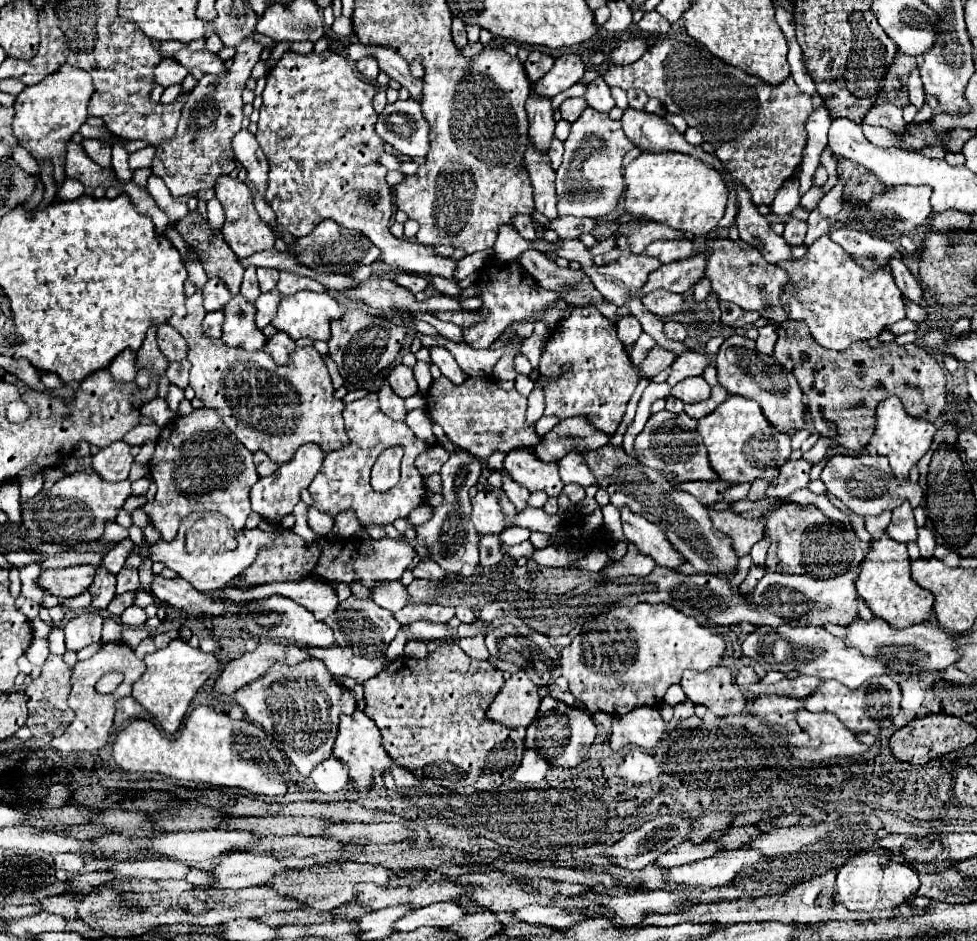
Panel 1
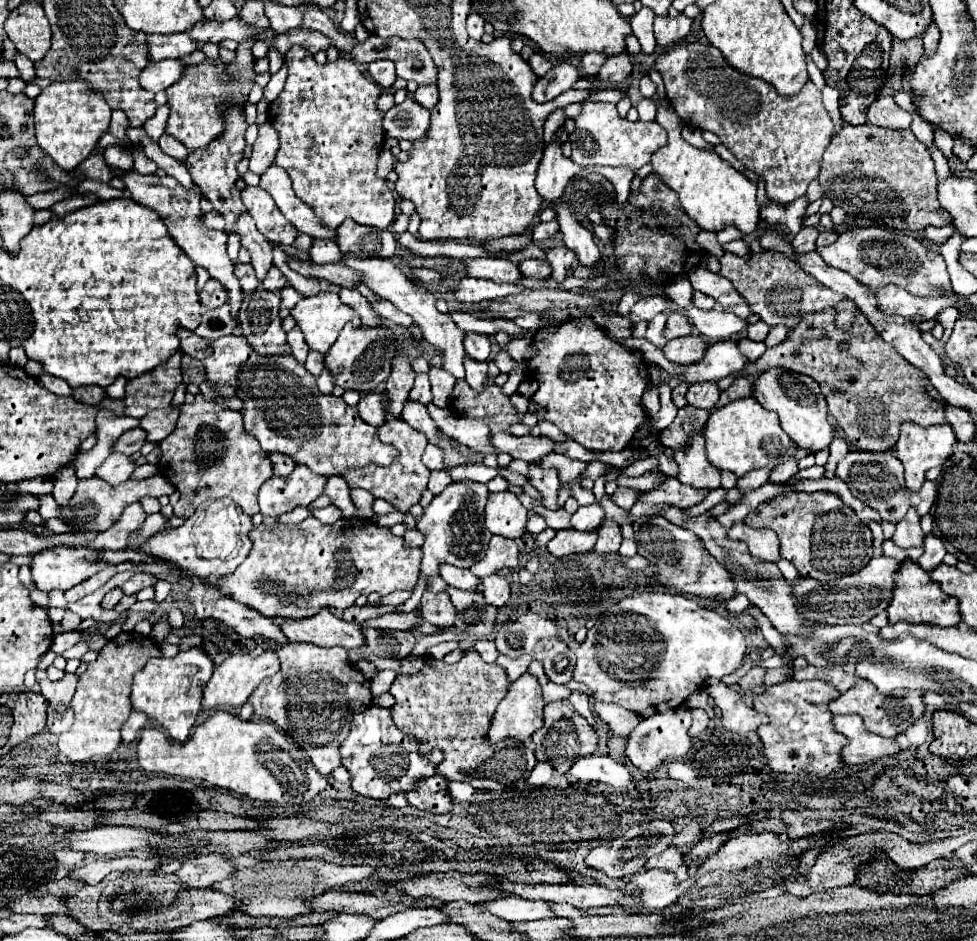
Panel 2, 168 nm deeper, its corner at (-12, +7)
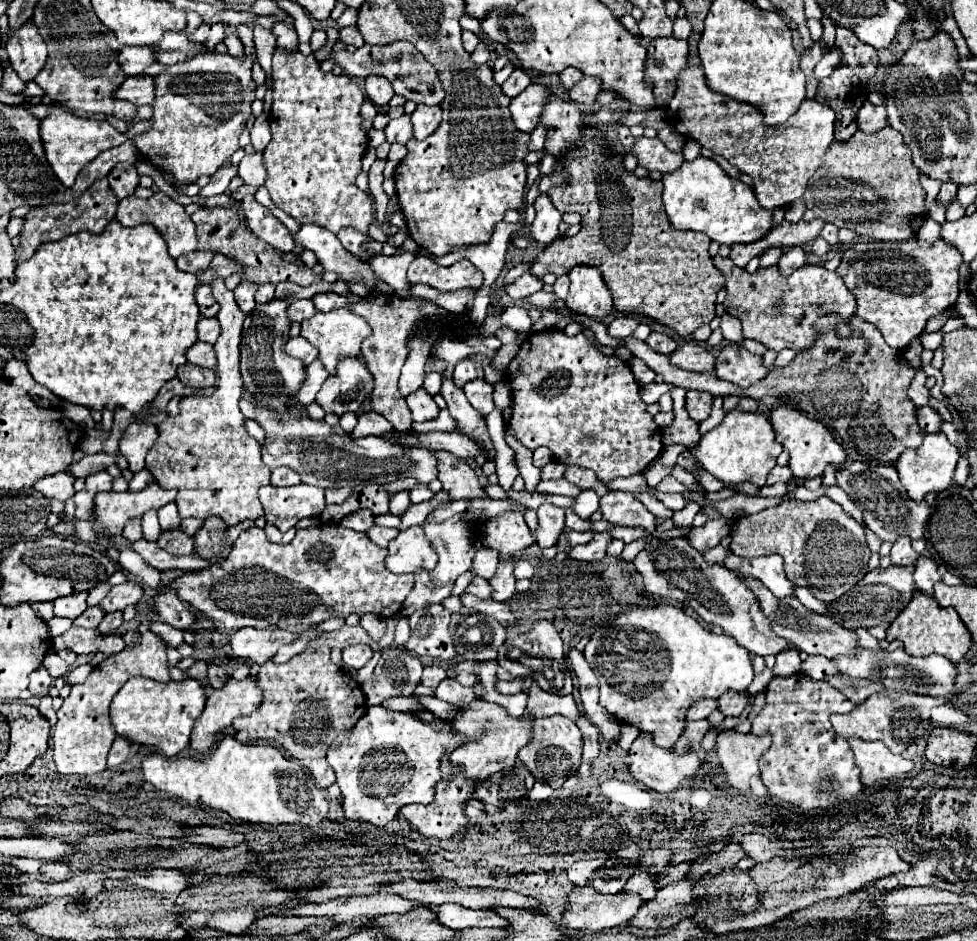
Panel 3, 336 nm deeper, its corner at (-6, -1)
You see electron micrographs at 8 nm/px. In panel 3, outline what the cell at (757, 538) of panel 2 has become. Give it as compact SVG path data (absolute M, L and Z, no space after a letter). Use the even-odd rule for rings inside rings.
M729 536L721 540L721 546L727 550L725 566L729 570L739 570L747 576L761 580L779 598L793 596L793 584L783 572L783 558L779 554L767 554L761 558L741 558L737 554L729 554Z

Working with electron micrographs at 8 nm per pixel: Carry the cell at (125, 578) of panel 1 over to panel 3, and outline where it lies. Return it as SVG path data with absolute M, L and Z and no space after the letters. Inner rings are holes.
M125 582L119 586L113 586L111 592L103 598L101 608L105 612L115 612L115 610L125 610L129 604L137 604L143 598L143 586L137 582Z

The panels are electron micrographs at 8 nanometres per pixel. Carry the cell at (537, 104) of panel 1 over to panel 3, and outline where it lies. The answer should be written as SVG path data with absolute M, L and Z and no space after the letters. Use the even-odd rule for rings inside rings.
M539 194L535 200L535 220L531 224L531 236L537 242L551 244L559 232L559 222L561 222L561 212L553 206L549 194Z

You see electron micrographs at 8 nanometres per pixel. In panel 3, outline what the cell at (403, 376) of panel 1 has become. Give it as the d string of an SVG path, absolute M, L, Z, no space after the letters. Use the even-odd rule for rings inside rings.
M419 388L419 390L415 390L413 394L409 394L409 396L407 396L407 406L409 406L415 422L433 420L433 418L437 418L437 414L439 414L439 406L435 404L433 396L431 396L425 388Z

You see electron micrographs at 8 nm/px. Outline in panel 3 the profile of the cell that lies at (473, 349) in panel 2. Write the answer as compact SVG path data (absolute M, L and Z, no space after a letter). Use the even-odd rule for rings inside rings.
M463 358L455 370L453 370L453 382L461 388L465 382L475 380L477 378L477 370L475 370L475 362L471 358Z

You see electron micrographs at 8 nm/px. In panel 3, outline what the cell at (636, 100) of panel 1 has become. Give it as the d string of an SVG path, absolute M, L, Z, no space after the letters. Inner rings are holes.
M665 36L653 38L647 48L645 62L645 82L653 86L653 94L659 108L667 108L667 100L675 92L675 76L687 64L689 46L687 40Z

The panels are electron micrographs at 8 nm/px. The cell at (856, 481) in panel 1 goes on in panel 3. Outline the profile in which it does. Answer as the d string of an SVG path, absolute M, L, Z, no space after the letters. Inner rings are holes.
M867 460L859 462L847 462L841 470L837 470L837 484L849 494L849 498L861 508L865 524L881 538L887 542L895 542L899 536L907 534L913 540L923 536L923 524L929 520L931 506L921 500L921 502L911 502L899 482L897 468L891 464L875 464Z

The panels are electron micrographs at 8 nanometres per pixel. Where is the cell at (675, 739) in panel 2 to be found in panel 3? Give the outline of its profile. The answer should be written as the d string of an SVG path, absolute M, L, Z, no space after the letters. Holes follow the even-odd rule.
M641 734L629 750L631 776L655 792L671 792L685 778L693 776L699 768L699 758L689 754L673 754L671 750L663 750L661 746L653 746L653 738L649 734Z

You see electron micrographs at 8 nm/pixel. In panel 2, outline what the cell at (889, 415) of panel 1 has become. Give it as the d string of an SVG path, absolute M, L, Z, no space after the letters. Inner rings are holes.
M903 424L903 432L899 436L899 442L895 444L895 448L891 450L905 466L905 482L907 488L917 492L921 490L923 482L925 482L925 472L931 468L939 468L945 464L945 460L953 454L953 446L957 444L957 438L951 430L951 426L943 424L943 426L929 426L929 428L921 428L921 426L911 426L911 424Z

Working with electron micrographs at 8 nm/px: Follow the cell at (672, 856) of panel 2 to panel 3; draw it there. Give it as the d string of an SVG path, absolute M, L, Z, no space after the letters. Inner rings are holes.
M639 872L633 874L627 884L625 884L625 892L629 894L639 894L643 900L653 900L657 896L657 878L647 874L647 872Z

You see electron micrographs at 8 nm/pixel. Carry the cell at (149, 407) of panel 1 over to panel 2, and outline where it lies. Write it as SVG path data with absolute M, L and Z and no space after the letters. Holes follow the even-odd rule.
M167 408L167 410L151 410L145 418L139 420L139 428L147 432L147 442L161 442L165 440L173 430L179 416L179 408Z

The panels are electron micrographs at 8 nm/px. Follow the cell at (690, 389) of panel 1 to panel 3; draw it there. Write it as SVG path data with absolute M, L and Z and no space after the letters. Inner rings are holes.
M687 390L687 412L695 422L703 422L711 414L713 396L697 390Z

